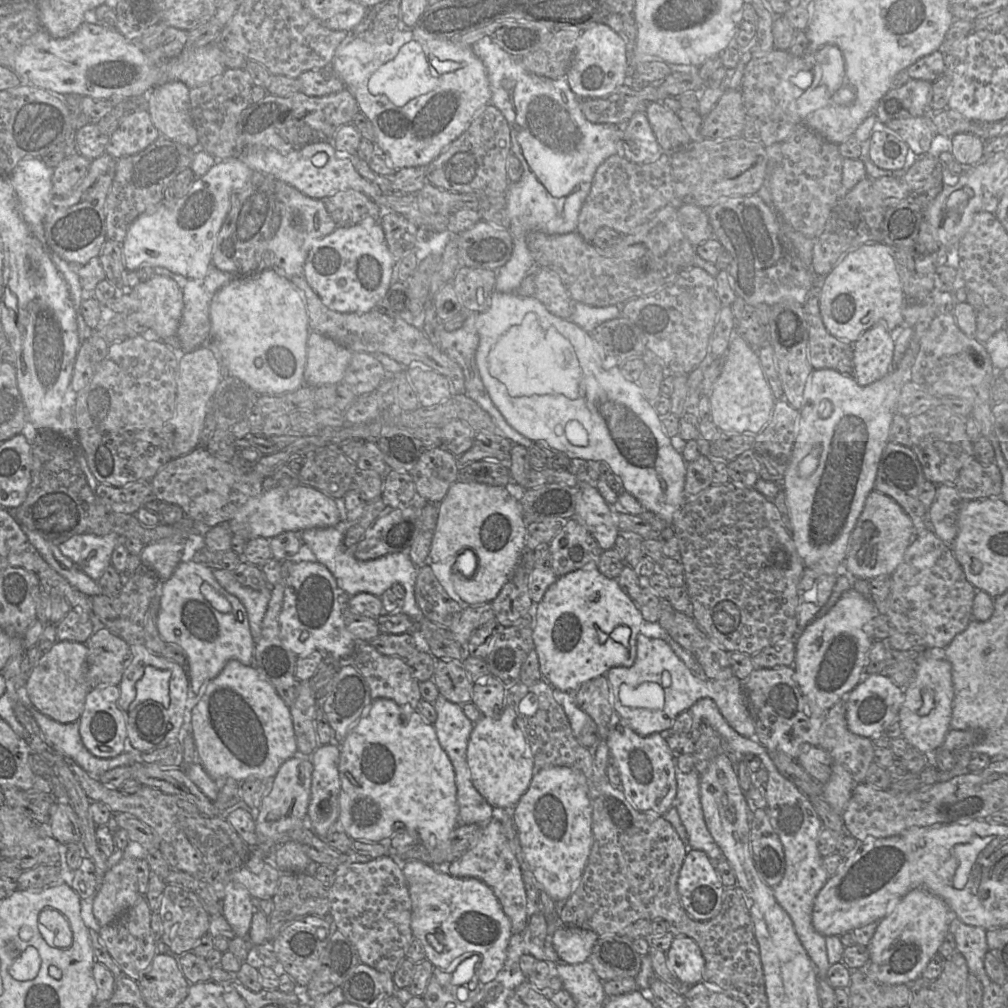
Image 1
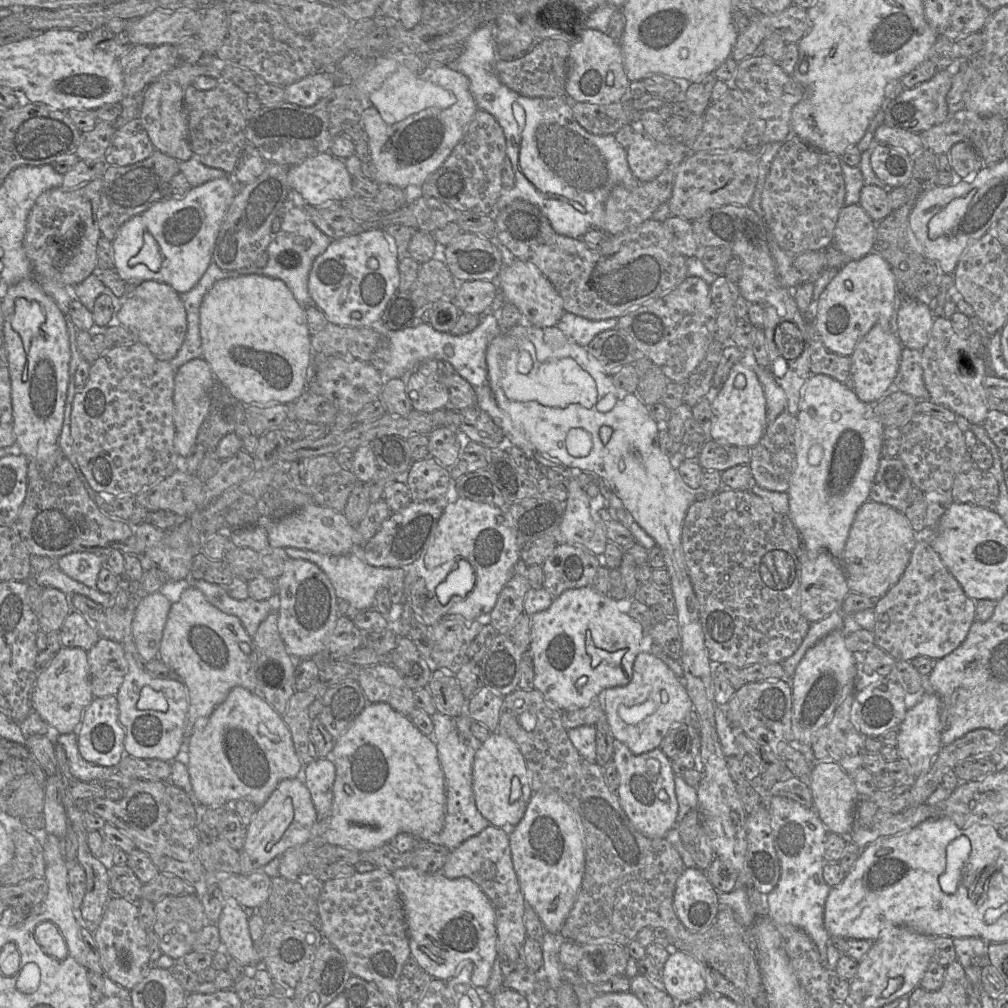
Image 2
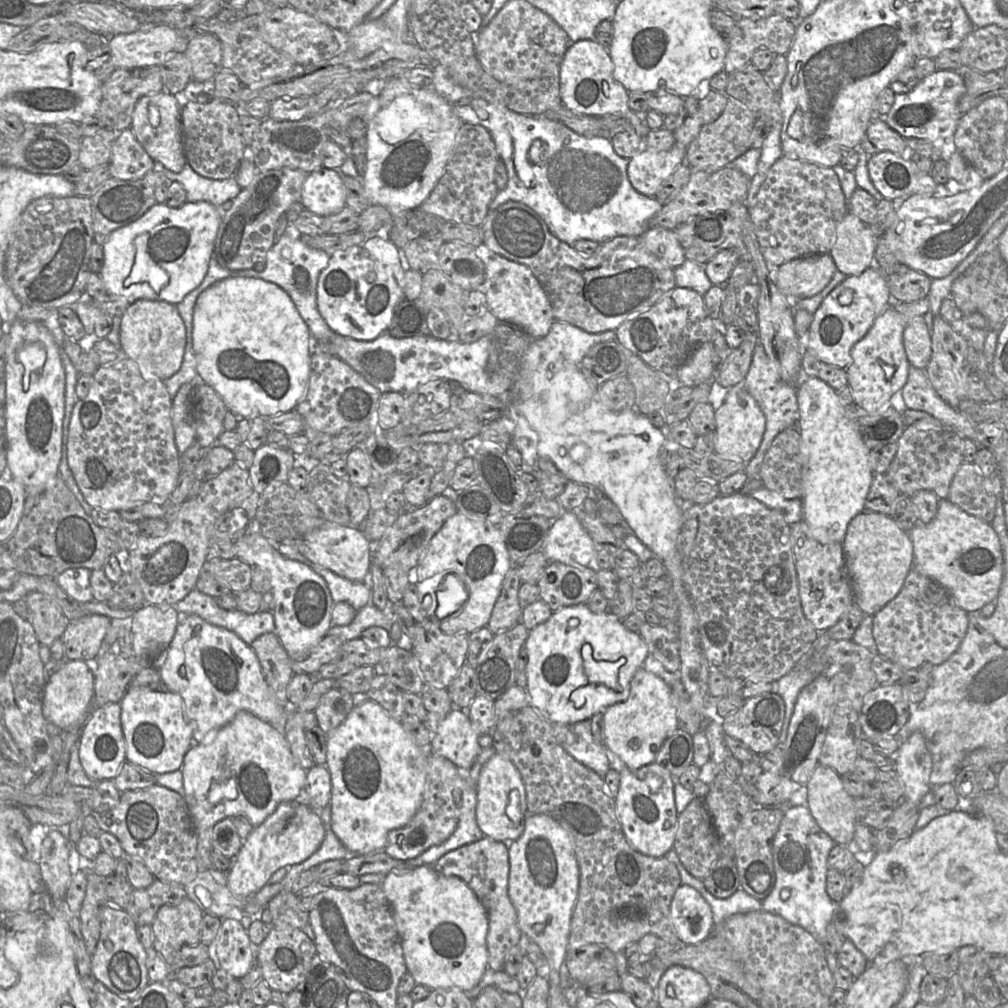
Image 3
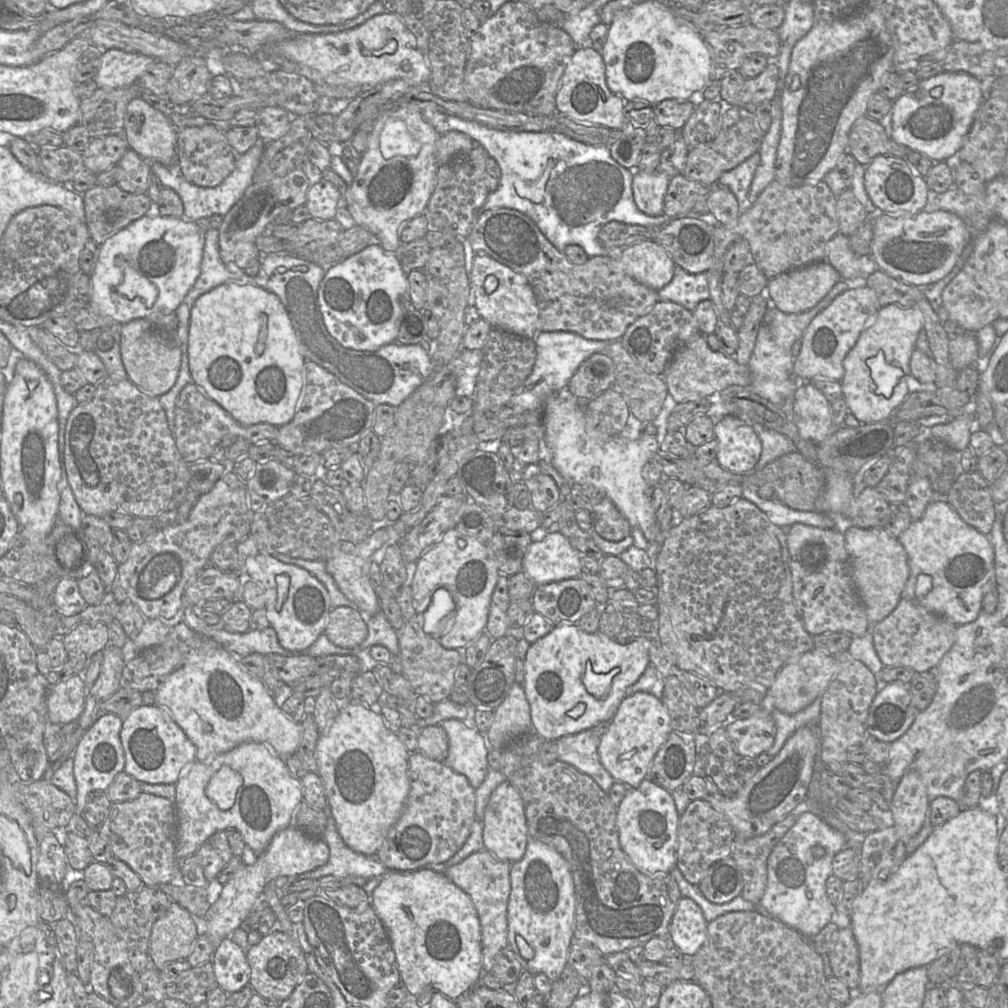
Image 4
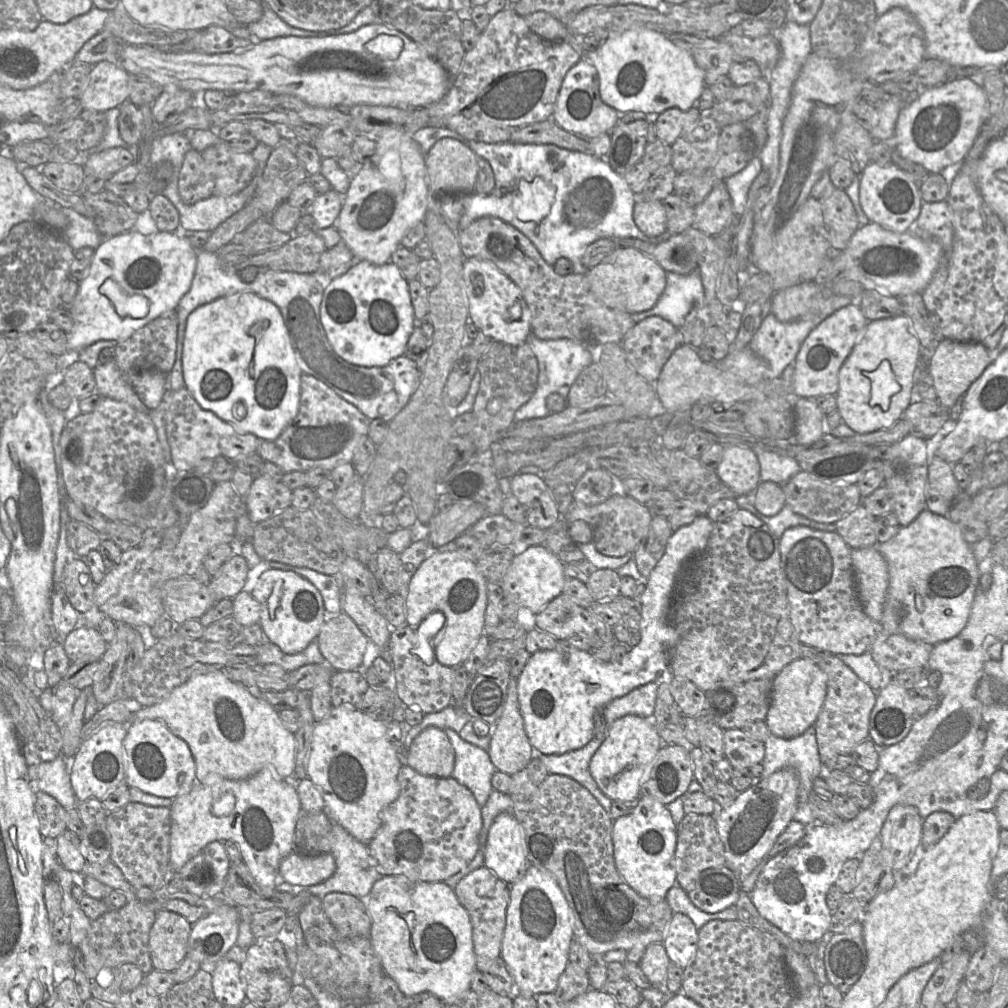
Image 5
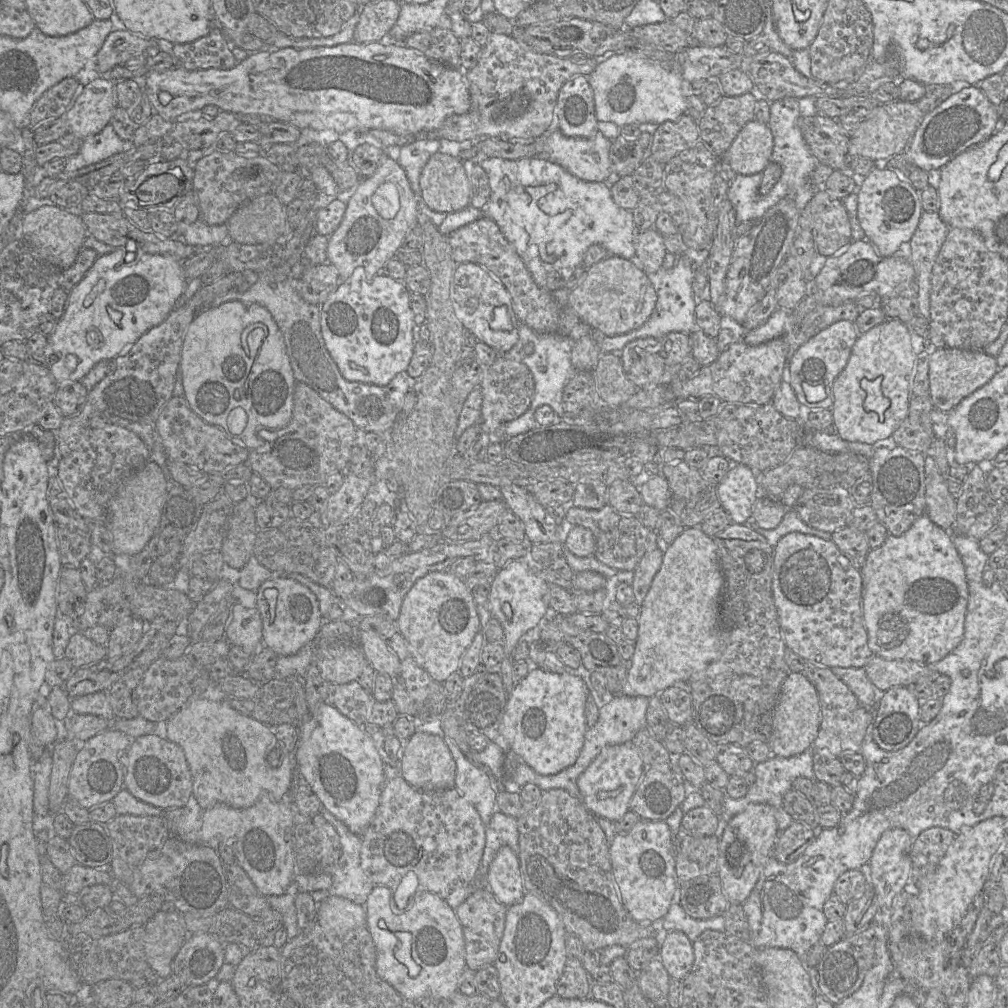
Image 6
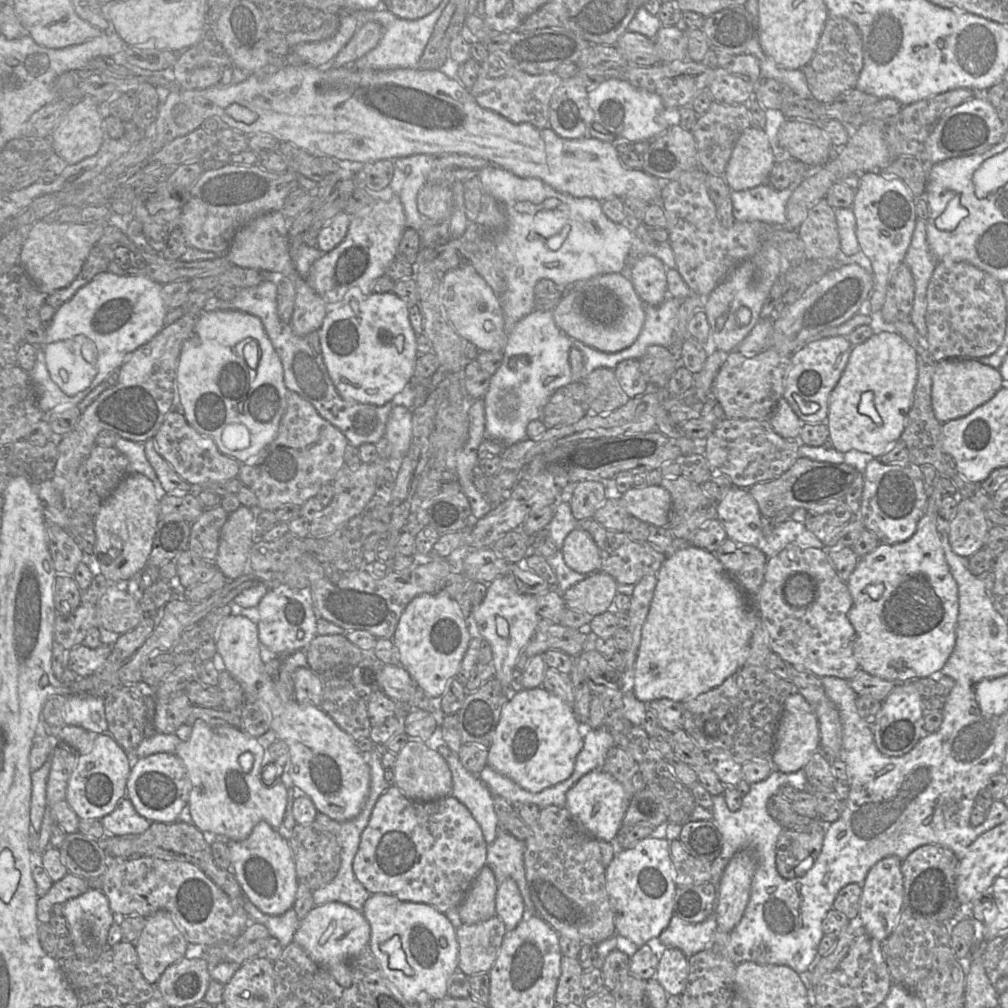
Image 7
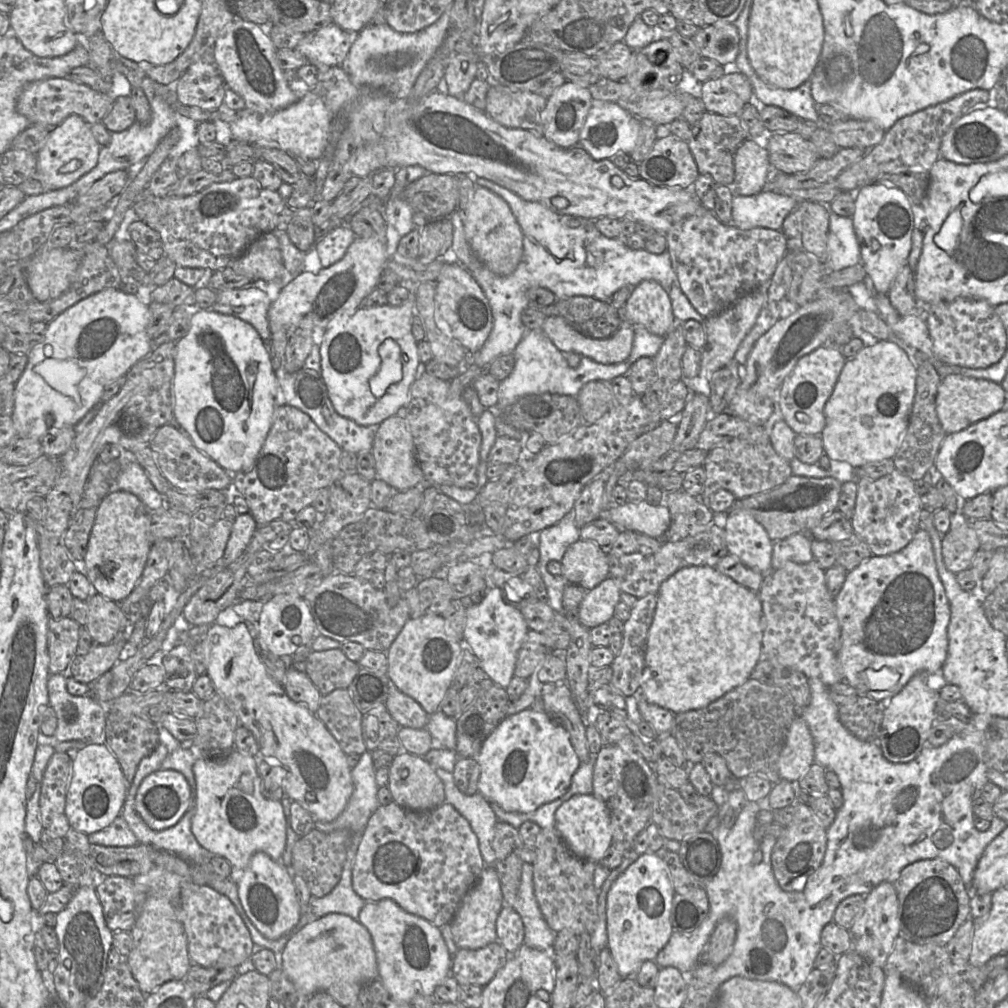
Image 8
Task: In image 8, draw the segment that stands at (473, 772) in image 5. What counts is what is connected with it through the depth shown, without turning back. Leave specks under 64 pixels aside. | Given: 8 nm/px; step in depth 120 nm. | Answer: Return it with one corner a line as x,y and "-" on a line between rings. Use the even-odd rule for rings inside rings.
436,769
445,789
445,803
449,803
467,819
476,834
479,849
486,867
493,867
495,852
493,840
497,816
491,804
479,792
472,795
462,793
456,786
453,773
444,769

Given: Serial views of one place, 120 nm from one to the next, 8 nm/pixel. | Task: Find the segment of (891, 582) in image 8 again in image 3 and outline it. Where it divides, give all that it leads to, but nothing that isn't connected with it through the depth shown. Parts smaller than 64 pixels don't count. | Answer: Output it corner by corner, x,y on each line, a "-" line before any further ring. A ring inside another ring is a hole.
941,499
934,519
927,524
919,523
908,533
913,544
913,568
944,587
960,608
967,613
979,613
984,605
997,600
1004,558
998,535
990,523
968,514
949,499

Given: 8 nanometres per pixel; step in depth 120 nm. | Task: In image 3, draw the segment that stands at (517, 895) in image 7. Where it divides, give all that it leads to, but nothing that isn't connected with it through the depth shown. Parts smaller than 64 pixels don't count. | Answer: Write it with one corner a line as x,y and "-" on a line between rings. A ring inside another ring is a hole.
495,753
486,761
476,782
476,821
483,835
506,844
517,840
524,831
527,800
522,777
506,757

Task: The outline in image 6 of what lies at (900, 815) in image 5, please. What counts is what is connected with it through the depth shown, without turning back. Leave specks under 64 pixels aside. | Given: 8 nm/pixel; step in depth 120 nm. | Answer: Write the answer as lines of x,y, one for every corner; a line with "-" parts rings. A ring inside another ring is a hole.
903,828
887,829
879,838
873,854
869,860
869,884
873,887
878,910
871,923
882,923
888,927
892,916
893,903
905,890
912,870
911,849
914,838

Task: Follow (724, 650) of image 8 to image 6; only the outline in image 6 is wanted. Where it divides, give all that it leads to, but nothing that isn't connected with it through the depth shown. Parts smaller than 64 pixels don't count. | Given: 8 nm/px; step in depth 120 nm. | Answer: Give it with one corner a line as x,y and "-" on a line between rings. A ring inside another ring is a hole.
700,527
686,528
672,543
664,547
661,566
653,578
649,591
640,606
639,615
636,618
638,622
638,635
634,644
634,653
630,660
631,666
628,670
626,683
622,689
621,695
645,696
651,698
670,686
686,685
687,682
696,681
697,678
701,676
701,672
704,671
710,663
719,658
723,651
723,629
720,612
723,587
724,577
714,538
706,535

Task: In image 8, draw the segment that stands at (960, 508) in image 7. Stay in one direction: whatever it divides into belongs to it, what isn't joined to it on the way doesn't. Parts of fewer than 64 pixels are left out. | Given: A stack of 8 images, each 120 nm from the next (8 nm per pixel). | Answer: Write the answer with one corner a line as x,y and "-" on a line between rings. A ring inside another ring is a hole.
961,513
952,514
950,530
942,538
945,567
954,574
970,568
979,549
980,542
972,523

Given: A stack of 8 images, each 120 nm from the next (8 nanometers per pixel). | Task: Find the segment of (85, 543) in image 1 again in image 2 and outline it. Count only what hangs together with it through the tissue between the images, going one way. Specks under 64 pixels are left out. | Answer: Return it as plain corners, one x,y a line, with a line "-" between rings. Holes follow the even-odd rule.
72,552
57,559
57,565
70,578
97,588
98,574
105,565
105,558
92,552

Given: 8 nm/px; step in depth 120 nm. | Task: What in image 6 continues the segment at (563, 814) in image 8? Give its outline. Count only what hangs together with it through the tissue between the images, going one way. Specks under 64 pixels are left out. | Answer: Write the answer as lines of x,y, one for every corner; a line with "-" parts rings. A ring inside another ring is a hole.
631,741
605,746
578,777
577,786
585,806
596,817
614,822
629,811
630,801
644,775
643,761

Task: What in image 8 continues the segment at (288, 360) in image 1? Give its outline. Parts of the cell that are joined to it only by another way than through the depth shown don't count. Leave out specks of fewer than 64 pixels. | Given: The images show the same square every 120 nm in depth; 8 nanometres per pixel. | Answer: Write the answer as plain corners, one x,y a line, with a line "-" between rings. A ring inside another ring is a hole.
212,309
193,310
189,331
176,343
171,401
173,422
188,434
194,445
231,474
249,470
270,430
277,394
276,373
257,330
232,315

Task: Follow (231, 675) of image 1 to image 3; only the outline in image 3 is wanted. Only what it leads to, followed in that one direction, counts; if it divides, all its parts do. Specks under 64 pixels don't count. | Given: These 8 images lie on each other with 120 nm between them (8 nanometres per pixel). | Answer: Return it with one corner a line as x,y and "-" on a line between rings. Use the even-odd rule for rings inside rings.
239,711
234,718
220,728
209,744
199,743
186,753
181,767
184,798
195,831
212,829
224,818
243,815
253,827
262,824
281,802
302,803
307,771
293,759
283,733
247,711

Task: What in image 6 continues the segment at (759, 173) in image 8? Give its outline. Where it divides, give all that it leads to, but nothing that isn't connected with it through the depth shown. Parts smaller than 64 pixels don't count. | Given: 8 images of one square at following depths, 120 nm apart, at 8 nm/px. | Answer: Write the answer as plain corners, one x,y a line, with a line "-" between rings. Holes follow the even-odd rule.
755,119
738,133
725,159
737,175
761,173
771,162
774,140
768,124

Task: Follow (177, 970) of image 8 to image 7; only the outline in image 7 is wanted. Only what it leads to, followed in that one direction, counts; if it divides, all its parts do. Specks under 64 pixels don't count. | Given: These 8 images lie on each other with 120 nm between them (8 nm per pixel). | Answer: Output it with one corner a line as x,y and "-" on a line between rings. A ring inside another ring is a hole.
156,911
146,918
135,942
139,968
155,985
167,967
186,955
187,940
167,911

